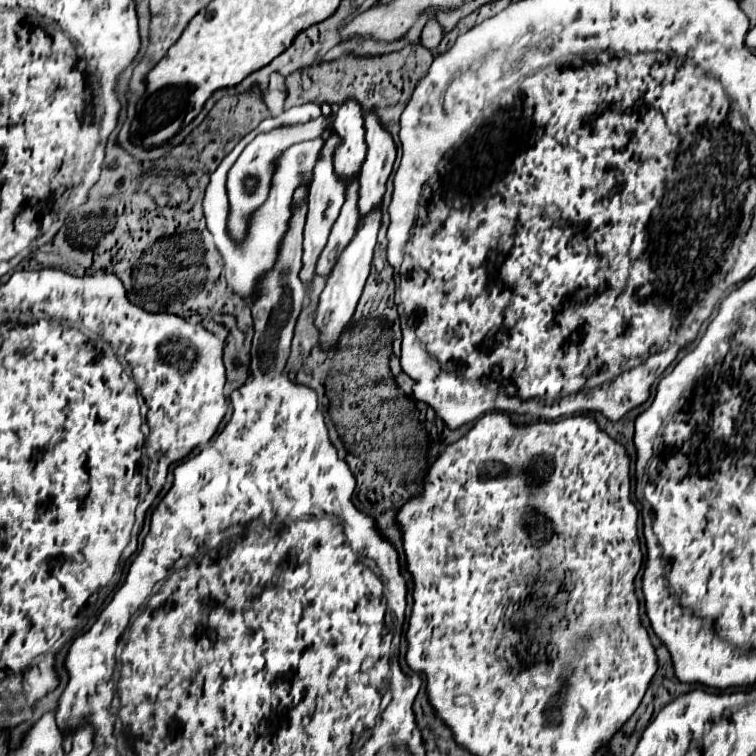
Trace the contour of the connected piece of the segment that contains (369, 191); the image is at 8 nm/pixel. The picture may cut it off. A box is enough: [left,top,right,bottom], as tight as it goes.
[359,117,395,217]

